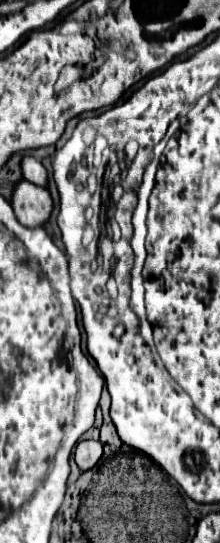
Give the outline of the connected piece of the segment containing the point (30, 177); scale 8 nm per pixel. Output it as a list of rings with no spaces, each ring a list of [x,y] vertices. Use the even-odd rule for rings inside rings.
[[[32,156],[22,158],[22,176],[28,182],[34,182],[38,186],[46,186],[46,170],[40,164],[40,160],[36,160]]]

